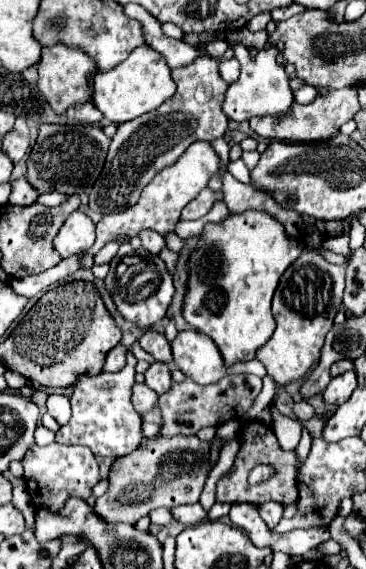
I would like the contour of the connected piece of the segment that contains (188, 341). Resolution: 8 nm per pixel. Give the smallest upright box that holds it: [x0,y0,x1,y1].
[171,330,265,384]

